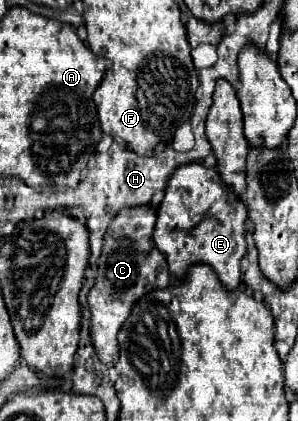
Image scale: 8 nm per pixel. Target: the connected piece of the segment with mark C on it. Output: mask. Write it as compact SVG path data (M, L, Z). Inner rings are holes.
M125 208L119 212L105 234L103 252L97 268L97 282L89 292L89 310L91 310L91 342L99 360L107 366L115 364L119 342L117 334L125 324L133 304L147 292L155 288L169 286L169 268L165 256L153 244L153 226L155 210L145 208Z

